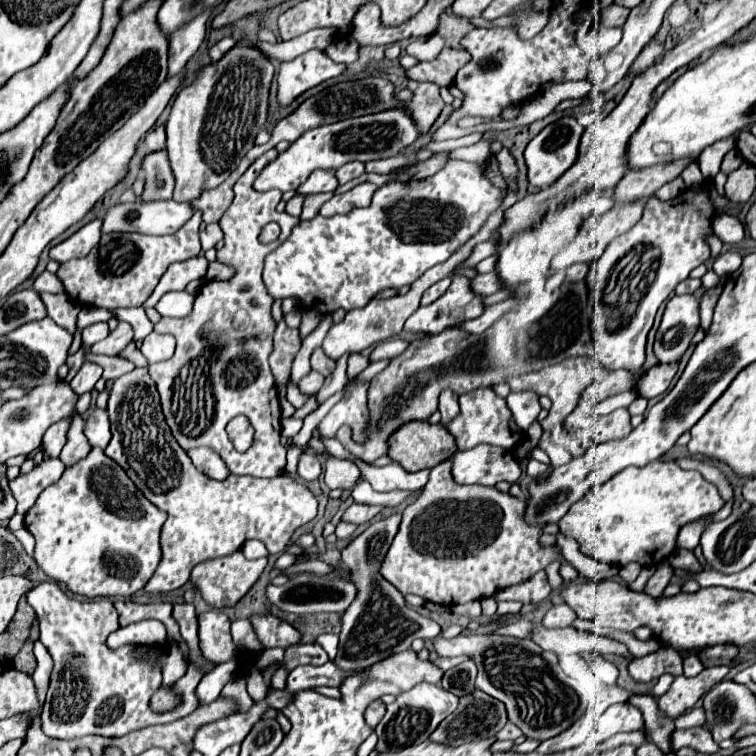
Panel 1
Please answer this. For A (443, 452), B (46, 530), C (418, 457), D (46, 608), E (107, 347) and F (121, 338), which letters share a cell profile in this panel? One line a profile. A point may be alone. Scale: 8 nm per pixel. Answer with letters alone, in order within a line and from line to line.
A C
B
D
E F

